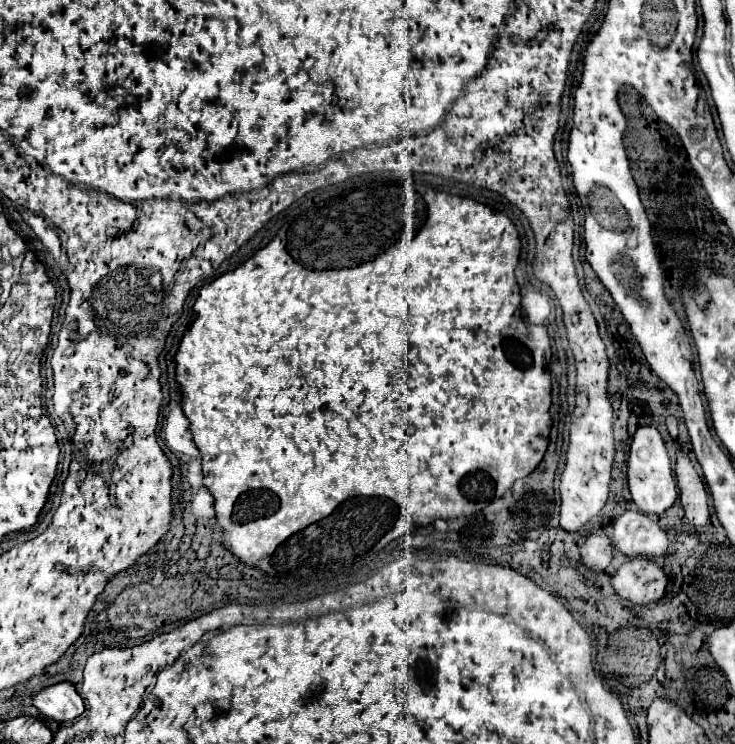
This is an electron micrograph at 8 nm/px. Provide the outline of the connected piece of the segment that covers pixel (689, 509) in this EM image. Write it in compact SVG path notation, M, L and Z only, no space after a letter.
M677 463L675 475L679 481L681 505L685 509L685 517L695 527L707 527L711 521L711 505L703 481L697 479L697 473L691 467L691 463Z

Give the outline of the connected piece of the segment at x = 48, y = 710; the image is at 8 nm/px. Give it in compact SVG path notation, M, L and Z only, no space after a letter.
M67 681L41 689L33 697L33 705L39 709L43 717L59 721L59 723L69 723L81 717L81 713L85 711L83 699L75 691L75 687Z

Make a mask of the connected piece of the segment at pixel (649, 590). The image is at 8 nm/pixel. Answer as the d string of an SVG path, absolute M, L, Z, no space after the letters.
M629 559L613 575L613 587L615 587L615 591L623 599L627 599L631 603L639 603L639 605L663 599L665 585L667 585L667 577L665 577L663 569L657 563L649 563L649 559Z

